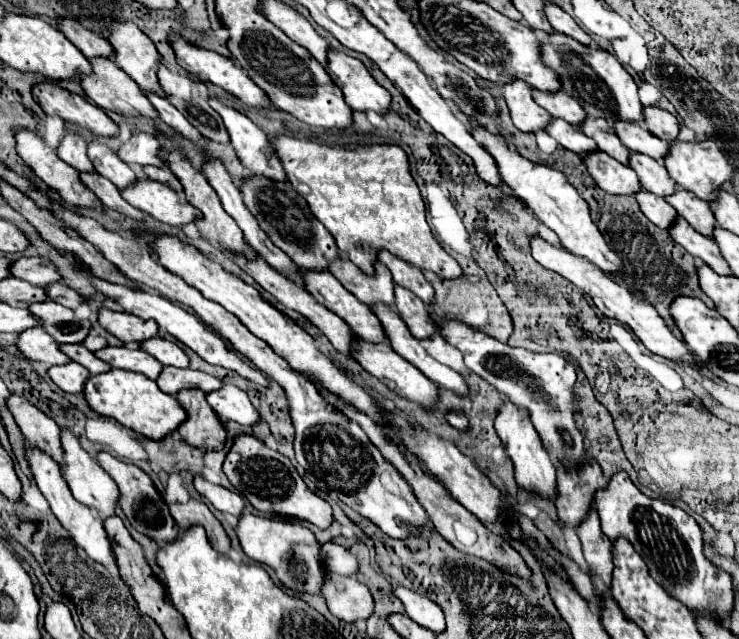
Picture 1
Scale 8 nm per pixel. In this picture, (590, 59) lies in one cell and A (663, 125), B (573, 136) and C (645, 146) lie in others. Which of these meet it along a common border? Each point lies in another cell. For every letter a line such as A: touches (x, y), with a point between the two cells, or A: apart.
A: touches (642, 114)
B: apart
C: touches (627, 120)

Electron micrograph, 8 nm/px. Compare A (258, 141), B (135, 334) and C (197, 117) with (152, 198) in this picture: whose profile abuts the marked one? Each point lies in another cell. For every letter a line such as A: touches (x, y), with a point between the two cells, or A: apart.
A: apart
B: apart
C: apart

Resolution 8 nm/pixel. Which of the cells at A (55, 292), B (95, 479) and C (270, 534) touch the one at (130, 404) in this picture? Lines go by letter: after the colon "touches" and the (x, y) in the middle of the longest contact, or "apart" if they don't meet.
A: apart
B: apart
C: apart

